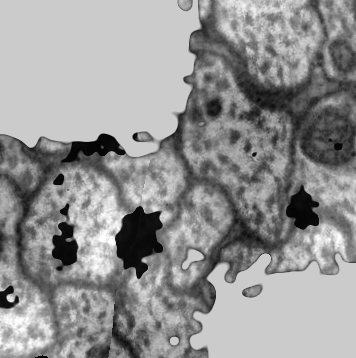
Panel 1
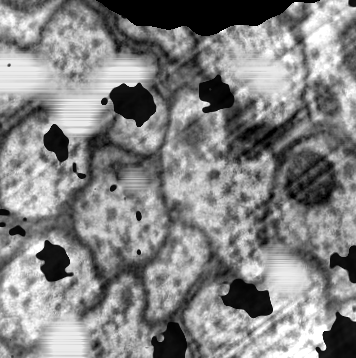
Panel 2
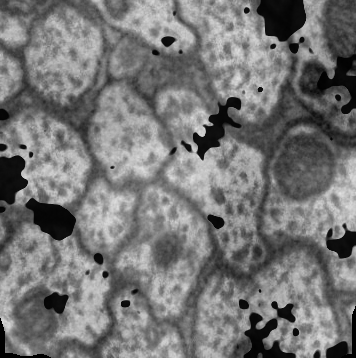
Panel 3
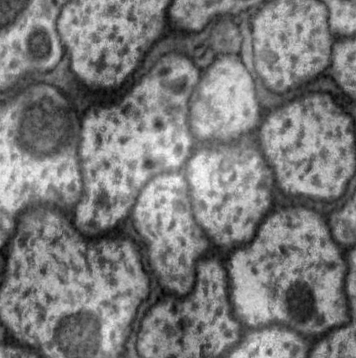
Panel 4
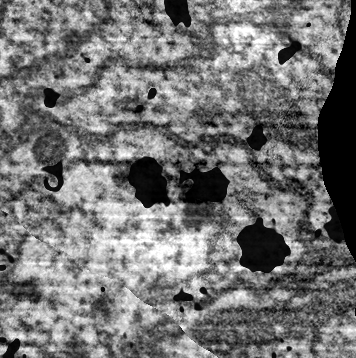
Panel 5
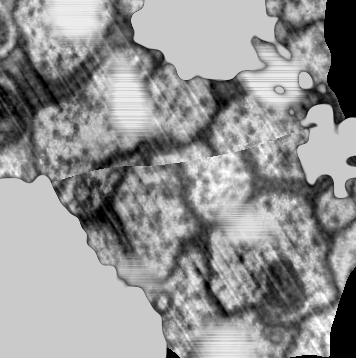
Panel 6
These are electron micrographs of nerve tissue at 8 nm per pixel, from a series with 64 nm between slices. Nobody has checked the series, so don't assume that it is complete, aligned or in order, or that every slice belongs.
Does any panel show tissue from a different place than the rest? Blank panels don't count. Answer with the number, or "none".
5

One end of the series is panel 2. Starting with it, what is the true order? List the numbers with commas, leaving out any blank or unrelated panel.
2, 1, 4, 6, 3

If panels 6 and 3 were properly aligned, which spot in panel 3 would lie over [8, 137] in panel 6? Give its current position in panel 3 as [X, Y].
[291, 176]

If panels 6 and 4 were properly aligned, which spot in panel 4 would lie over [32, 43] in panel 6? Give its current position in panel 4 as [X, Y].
[78, 62]

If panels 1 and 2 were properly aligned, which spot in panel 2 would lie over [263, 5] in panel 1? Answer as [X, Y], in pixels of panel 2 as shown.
[248, 51]

